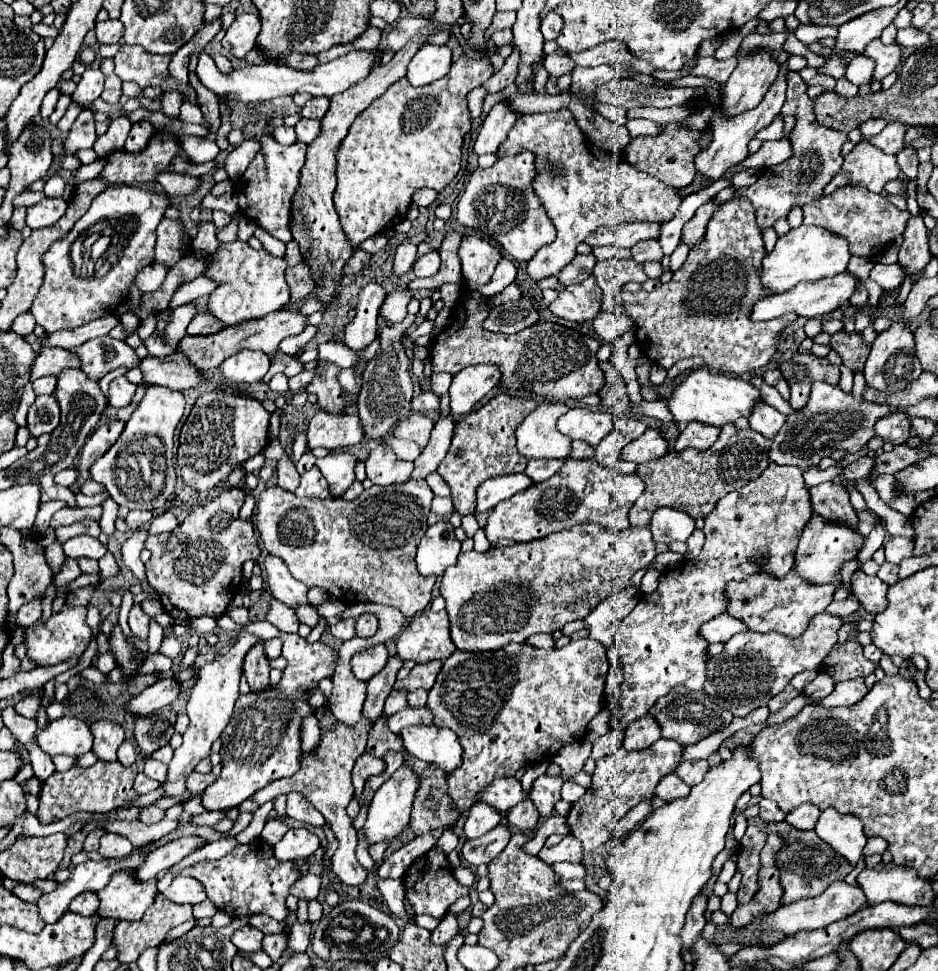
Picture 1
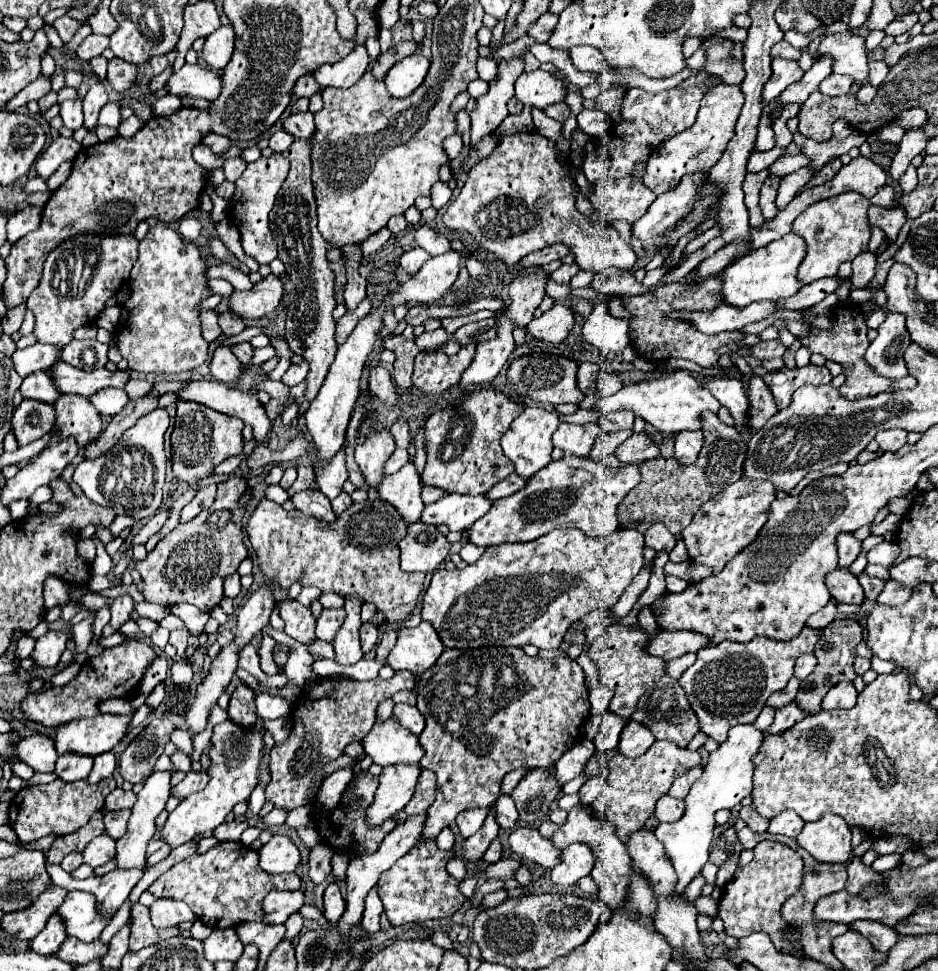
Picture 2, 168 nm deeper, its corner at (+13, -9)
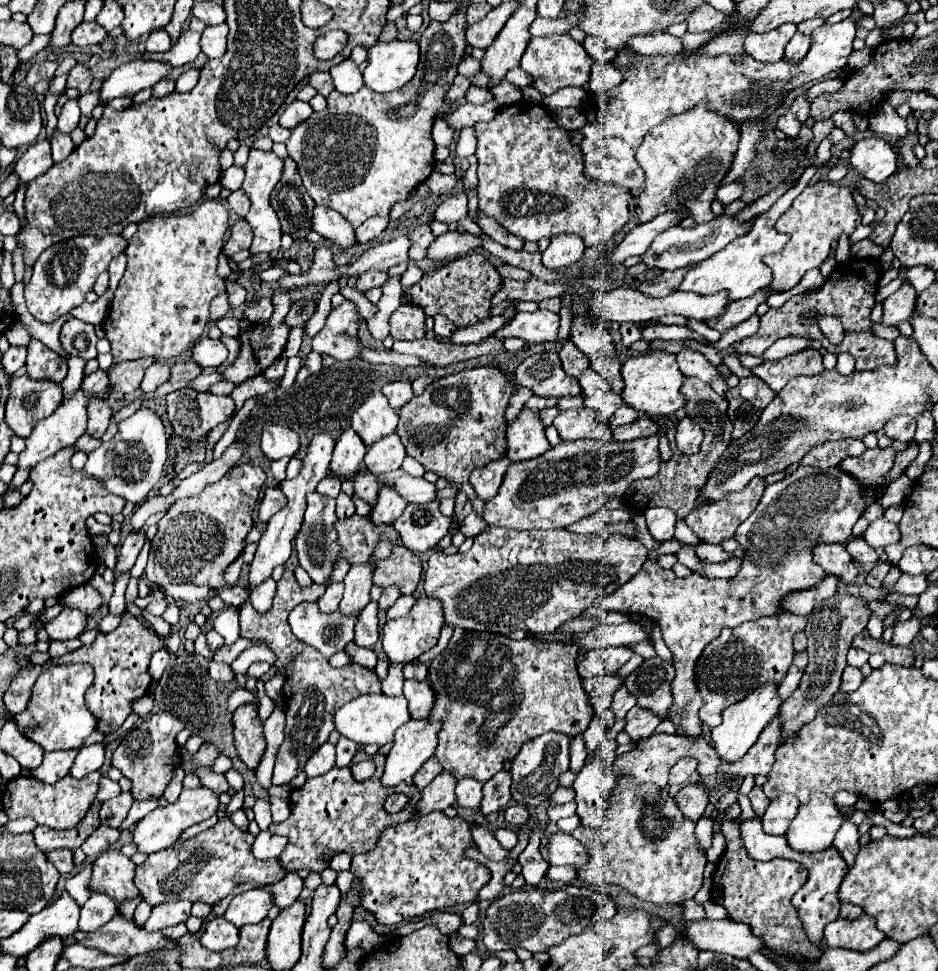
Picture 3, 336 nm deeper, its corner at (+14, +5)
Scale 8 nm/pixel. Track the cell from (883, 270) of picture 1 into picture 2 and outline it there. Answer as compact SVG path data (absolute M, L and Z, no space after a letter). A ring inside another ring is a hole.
M821 278L813 284L803 286L795 296L781 300L781 306L785 306L787 310L801 310L801 308L809 308L819 304L827 294L835 292L839 286L839 278Z

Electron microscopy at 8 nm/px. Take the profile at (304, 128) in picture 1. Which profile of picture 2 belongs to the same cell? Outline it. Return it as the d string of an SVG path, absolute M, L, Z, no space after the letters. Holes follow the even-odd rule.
M279 130L279 132L275 132L275 134L269 138L269 148L271 148L273 152L285 152L293 140L295 140L295 138L293 138L291 134L287 134L285 130Z

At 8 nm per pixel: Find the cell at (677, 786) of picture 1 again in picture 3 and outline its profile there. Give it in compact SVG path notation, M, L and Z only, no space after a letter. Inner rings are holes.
M688 784L684 788L680 788L674 796L680 812L690 818L690 820L698 820L704 814L704 808L708 806L708 796L702 788L696 788L696 784Z

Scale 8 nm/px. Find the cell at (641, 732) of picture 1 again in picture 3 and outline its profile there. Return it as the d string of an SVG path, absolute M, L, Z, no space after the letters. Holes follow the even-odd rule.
M634 706L628 716L626 716L626 726L624 726L624 732L634 740L644 740L644 738L650 738L652 732L656 730L656 726L660 724L662 720L654 714L654 712L648 712L640 706Z

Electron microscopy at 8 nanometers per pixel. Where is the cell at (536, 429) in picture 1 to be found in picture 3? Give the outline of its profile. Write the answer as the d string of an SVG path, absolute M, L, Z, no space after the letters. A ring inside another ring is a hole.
M522 408L516 420L508 424L508 458L512 462L524 462L550 450L544 430L540 412Z

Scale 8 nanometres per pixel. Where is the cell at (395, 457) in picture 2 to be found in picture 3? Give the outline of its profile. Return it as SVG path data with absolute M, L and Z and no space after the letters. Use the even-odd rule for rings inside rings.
M392 434L392 436L384 436L384 440L378 440L376 444L372 444L372 448L368 448L364 456L364 466L374 474L384 474L398 470L404 456L406 450L400 436Z

